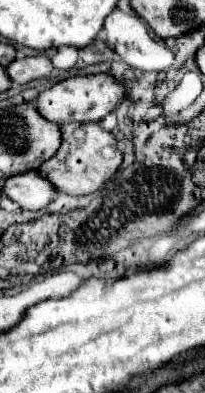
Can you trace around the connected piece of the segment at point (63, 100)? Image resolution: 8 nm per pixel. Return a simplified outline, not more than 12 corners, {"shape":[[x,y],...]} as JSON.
{"shape":[[101,72],[41,92],[41,116],[63,126],[99,122],[127,98]]}

